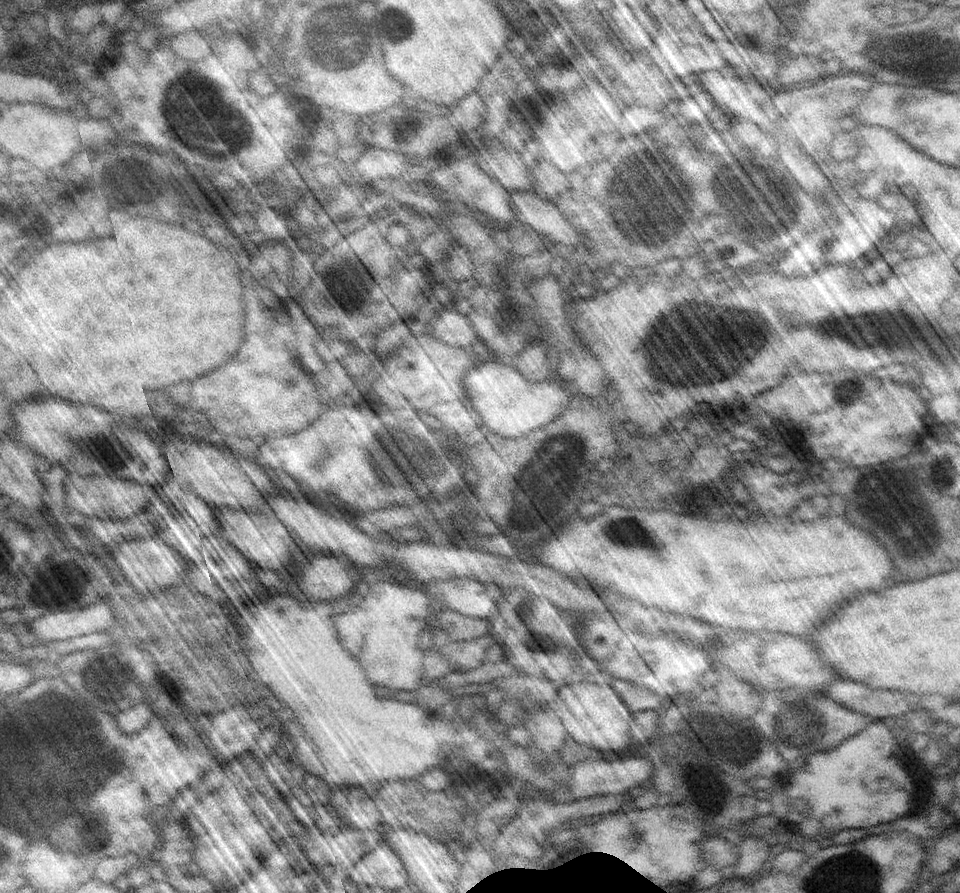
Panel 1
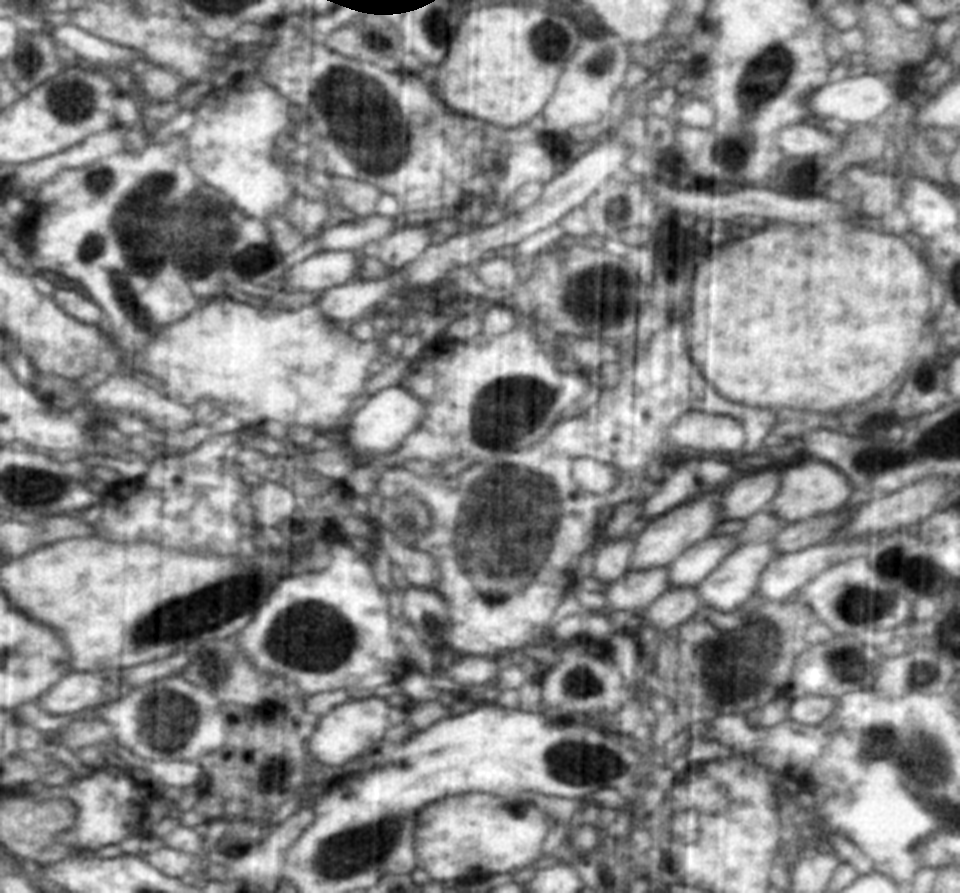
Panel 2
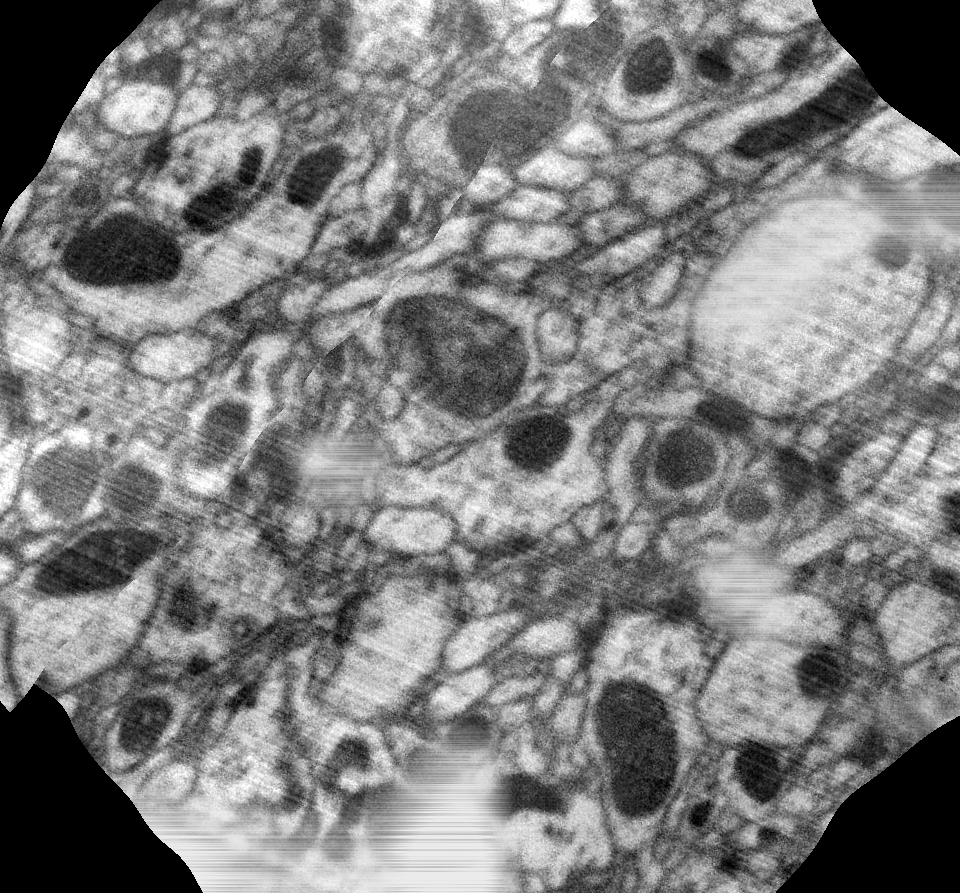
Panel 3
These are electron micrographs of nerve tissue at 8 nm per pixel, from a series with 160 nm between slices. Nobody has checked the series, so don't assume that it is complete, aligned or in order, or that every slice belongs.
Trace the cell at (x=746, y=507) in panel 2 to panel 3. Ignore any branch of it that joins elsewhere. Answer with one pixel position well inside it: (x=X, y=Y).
(x=596, y=229)

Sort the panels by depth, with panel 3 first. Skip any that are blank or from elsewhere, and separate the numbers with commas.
3, 2, 1

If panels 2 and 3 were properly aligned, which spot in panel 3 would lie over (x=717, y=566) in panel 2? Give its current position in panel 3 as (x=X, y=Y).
(x=577, y=182)

